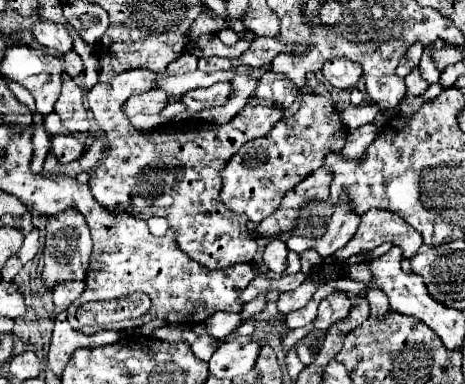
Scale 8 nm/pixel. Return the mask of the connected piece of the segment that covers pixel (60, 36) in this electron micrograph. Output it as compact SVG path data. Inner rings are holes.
M38 20L34 24L34 32L32 34L42 46L52 48L52 50L56 50L62 56L72 50L70 32L62 24L54 24L54 22L48 22L48 20Z

